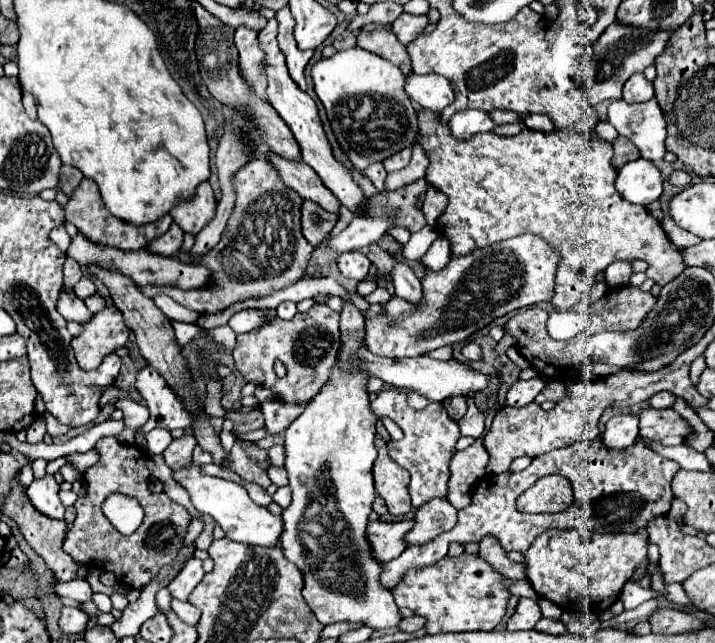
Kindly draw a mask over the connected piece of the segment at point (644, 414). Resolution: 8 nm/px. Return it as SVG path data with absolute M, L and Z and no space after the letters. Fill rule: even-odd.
M644 408L640 412L640 436L648 440L662 440L666 436L688 438L690 432L692 428L688 426L688 422L672 408L664 408L664 410Z

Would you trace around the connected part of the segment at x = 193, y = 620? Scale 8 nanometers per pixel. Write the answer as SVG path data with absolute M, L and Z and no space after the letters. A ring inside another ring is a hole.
M172 600L172 610L178 614L178 618L190 626L196 626L200 620L200 610L194 608L190 602L180 602L180 600Z

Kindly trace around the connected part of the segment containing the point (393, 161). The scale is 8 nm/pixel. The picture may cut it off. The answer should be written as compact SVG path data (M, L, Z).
M404 148L402 152L386 158L386 160L384 160L384 168L386 168L388 172L400 170L400 168L404 168L404 166L410 162L410 156L412 156L412 148Z

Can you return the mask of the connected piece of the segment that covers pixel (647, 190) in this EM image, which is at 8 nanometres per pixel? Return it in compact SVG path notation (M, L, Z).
M644 158L626 162L622 168L618 168L616 178L616 190L634 204L648 206L650 202L658 200L662 194L662 176L658 168Z

